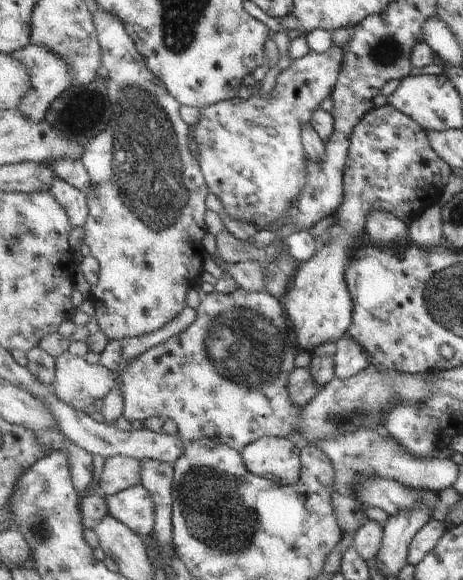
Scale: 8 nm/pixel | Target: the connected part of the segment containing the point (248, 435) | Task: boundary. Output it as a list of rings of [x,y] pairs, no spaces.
[[[240,288],[233,291],[231,294],[217,293],[214,291],[203,295],[198,306],[197,317],[191,325],[186,329],[183,329],[178,335],[169,338],[164,343],[147,350],[144,354],[140,354],[135,360],[129,361],[129,364],[122,368],[118,375],[109,372],[107,368],[99,365],[88,365],[83,358],[79,358],[69,351],[61,353],[56,357],[56,379],[52,384],[52,390],[59,399],[63,399],[69,406],[81,409],[82,411],[87,411],[87,408],[93,404],[94,400],[105,398],[115,386],[118,386],[124,401],[123,414],[130,421],[144,421],[155,417],[163,420],[171,418],[176,423],[178,434],[186,443],[189,441],[198,441],[200,438],[214,438],[224,442],[227,446],[230,446],[239,452],[242,452],[242,450],[245,450],[252,442],[263,437],[283,437],[291,439],[294,443],[299,445],[299,442],[302,442],[304,439],[300,431],[297,430],[297,421],[300,417],[300,410],[302,408],[296,407],[292,403],[290,392],[288,391],[290,374],[296,368],[295,359],[300,352],[296,345],[296,340],[297,333],[294,329],[293,321],[288,317],[285,307],[283,308],[283,306],[281,306],[281,302],[277,300],[276,296],[270,295],[267,292],[246,292]]]

